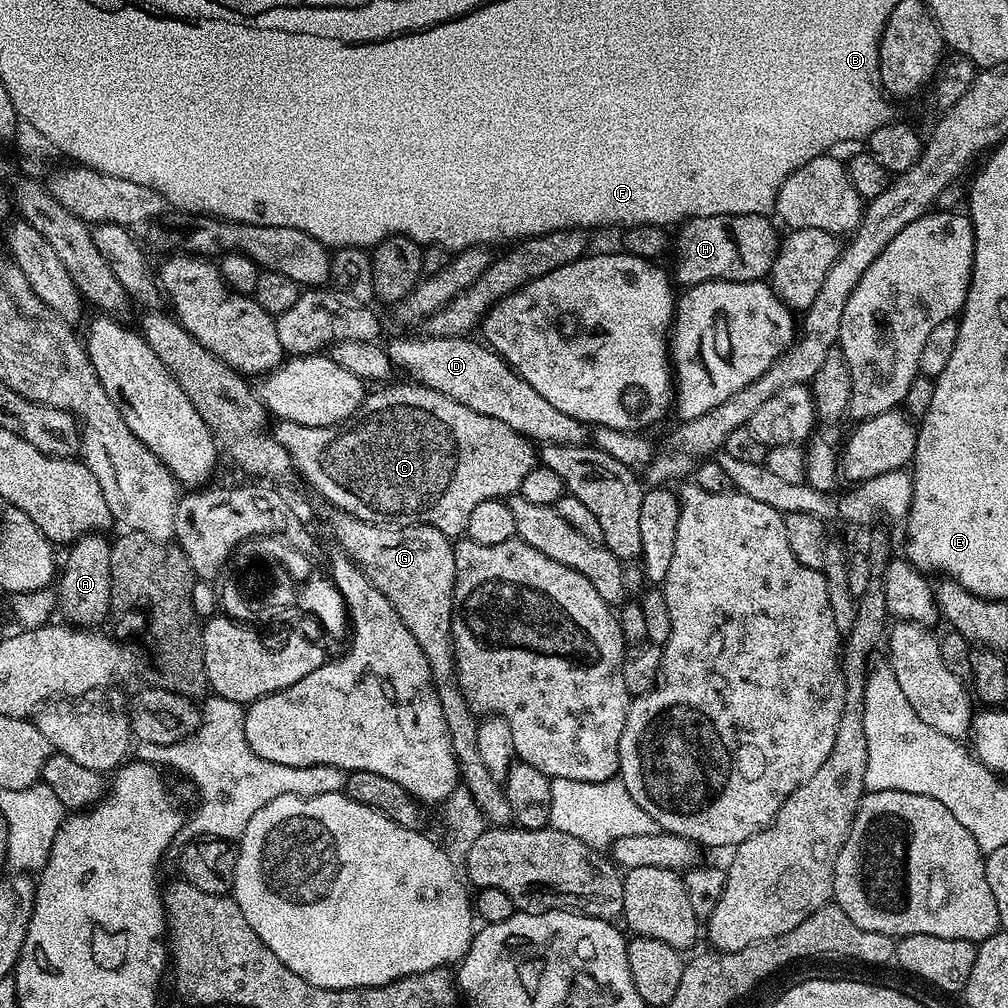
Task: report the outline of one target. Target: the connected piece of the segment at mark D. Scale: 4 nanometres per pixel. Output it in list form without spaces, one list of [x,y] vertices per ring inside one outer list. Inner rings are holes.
[[[424,336],[419,338],[420,340],[392,340],[389,344],[386,344],[386,351],[388,353],[388,362],[393,369],[401,368],[405,372],[407,379],[413,384],[421,384],[427,388],[433,388],[438,390],[442,394],[446,394],[450,398],[454,398],[454,402],[462,402],[462,406],[470,406],[470,410],[478,410],[478,414],[486,414],[490,418],[498,418],[498,422],[506,422],[506,426],[510,426],[510,430],[514,430],[520,436],[524,436],[525,439],[531,442],[537,442],[541,444],[582,444],[589,439],[589,429],[581,423],[580,420],[570,418],[570,414],[562,414],[562,410],[557,410],[556,407],[550,406],[550,402],[546,402],[546,398],[542,398],[538,394],[538,390],[534,390],[534,386],[530,386],[530,382],[526,382],[521,376],[512,371],[509,368],[508,363],[502,359],[496,352],[492,351],[491,348],[485,346],[483,343],[477,342],[475,344],[472,338],[465,338],[463,336],[456,337],[432,337]]]

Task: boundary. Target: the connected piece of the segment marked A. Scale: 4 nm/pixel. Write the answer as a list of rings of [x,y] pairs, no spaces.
[[[89,532],[67,545],[68,557],[64,569],[59,569],[60,594],[58,593],[58,612],[69,625],[91,629],[109,619],[108,598],[110,596],[110,550],[109,537],[100,532]]]

